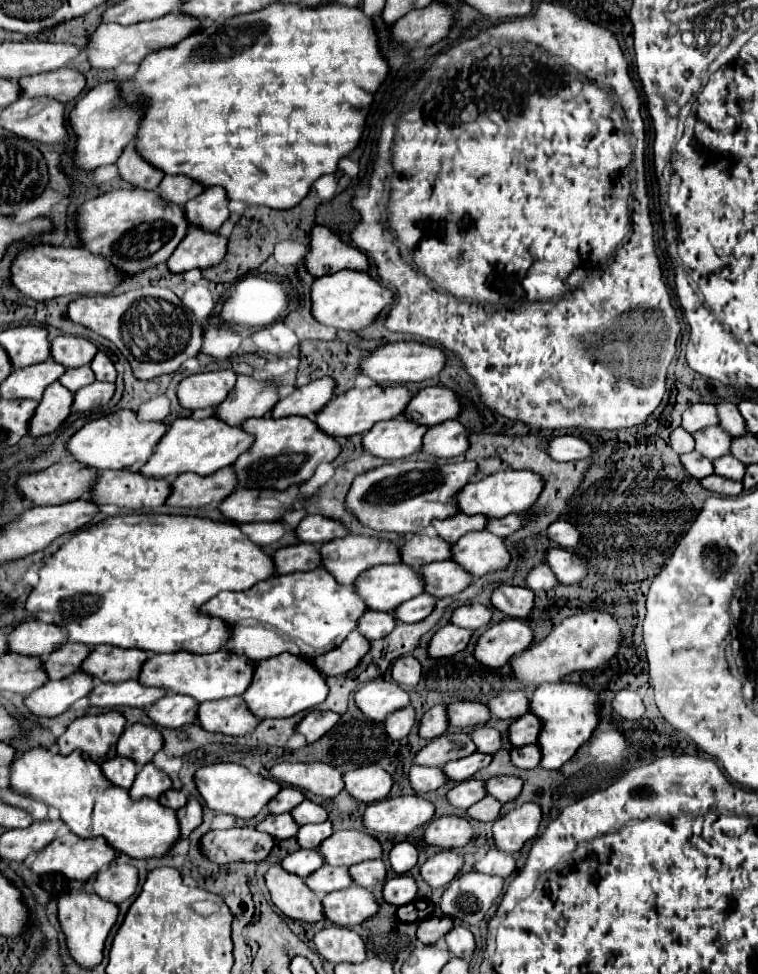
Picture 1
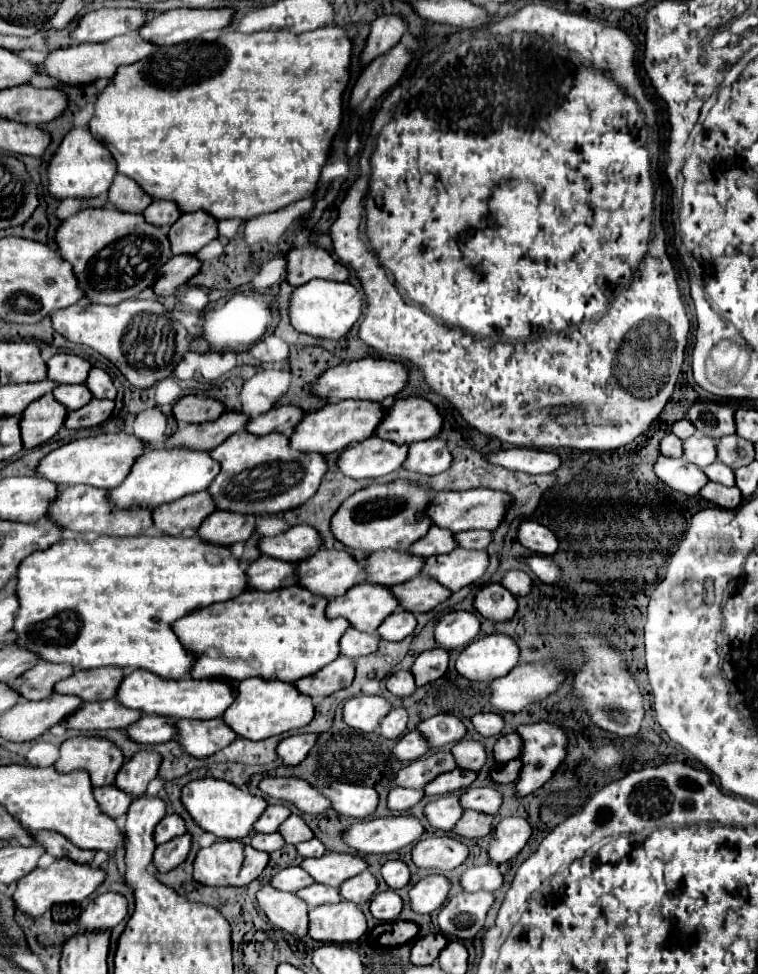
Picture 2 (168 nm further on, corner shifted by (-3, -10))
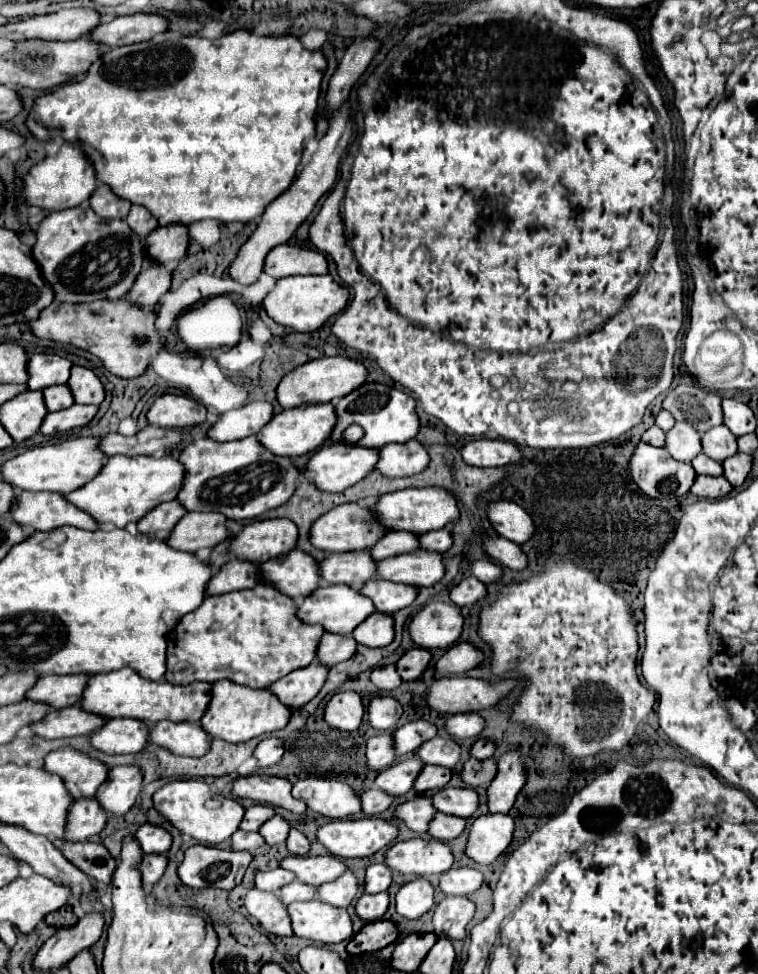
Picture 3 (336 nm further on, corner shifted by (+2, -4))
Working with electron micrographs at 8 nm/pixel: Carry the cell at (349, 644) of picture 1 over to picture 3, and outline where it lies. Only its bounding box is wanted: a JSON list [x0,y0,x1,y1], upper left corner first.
[269,663,329,709]

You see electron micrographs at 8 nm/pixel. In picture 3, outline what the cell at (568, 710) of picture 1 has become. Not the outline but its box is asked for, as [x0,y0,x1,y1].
[487,751,527,813]

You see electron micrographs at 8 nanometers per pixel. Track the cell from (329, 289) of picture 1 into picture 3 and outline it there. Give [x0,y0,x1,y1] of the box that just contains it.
[263,275,349,333]

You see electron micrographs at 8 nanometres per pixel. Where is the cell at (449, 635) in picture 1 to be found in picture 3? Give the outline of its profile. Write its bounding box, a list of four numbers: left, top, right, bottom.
[397,647,431,681]

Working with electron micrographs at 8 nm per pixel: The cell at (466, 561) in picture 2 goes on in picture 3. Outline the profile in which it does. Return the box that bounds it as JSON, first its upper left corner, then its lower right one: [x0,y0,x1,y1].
[375,549,443,587]

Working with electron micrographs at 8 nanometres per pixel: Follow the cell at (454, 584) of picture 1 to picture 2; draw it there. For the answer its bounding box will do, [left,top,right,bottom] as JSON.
[392,577,452,615]

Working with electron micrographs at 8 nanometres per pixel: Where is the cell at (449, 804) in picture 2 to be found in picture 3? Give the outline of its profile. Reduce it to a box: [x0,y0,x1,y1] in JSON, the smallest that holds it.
[395,797,435,833]

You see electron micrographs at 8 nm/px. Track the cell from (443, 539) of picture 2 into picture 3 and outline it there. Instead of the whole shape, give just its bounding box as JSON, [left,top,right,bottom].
[369,531,419,561]

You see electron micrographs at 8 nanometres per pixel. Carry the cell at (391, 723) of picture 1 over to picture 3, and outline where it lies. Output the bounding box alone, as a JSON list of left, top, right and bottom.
[367,697,403,731]

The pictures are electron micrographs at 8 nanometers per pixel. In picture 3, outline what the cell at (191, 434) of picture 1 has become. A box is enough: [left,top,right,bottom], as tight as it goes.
[65,455,185,529]

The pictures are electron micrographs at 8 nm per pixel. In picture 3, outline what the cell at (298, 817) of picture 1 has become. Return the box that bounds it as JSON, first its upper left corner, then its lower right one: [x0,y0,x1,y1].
[259,815,291,845]

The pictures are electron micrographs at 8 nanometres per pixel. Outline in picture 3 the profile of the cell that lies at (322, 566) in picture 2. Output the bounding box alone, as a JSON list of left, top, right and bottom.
[259,549,319,601]

